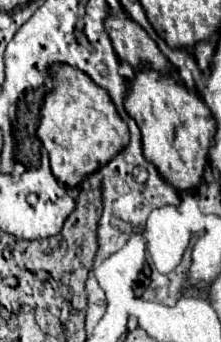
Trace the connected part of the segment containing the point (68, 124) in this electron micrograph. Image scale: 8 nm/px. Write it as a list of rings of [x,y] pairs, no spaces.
[[[55,65],[51,67],[51,77],[55,85],[41,107],[37,137],[49,151],[53,175],[67,187],[79,187],[125,147],[129,141],[129,127],[119,117],[109,93],[81,69]]]

